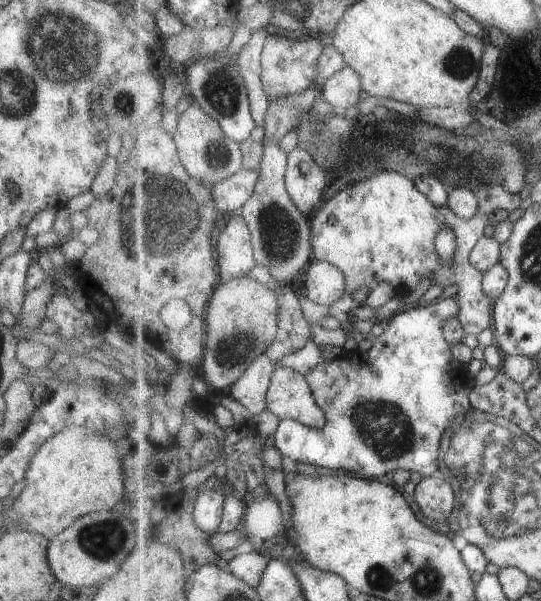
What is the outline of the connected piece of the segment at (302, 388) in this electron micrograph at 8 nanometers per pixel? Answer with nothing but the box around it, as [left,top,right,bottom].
[266,367,327,429]

